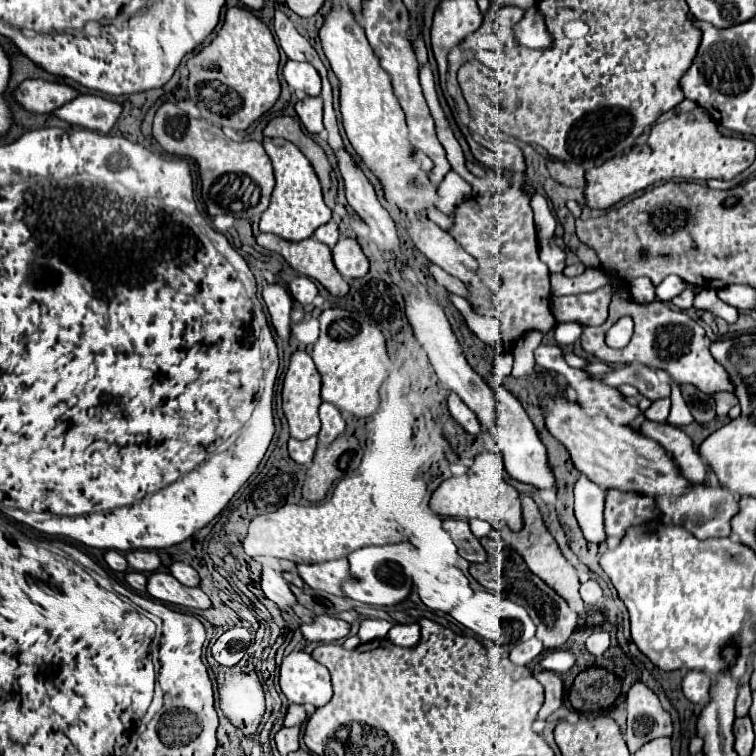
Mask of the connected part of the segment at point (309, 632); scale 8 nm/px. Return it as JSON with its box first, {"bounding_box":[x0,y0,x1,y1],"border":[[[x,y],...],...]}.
{"bounding_box":[300,616,350,642],"border":[[[316,616],[310,624],[300,626],[308,642],[336,642],[348,636],[350,624],[332,616]]]}

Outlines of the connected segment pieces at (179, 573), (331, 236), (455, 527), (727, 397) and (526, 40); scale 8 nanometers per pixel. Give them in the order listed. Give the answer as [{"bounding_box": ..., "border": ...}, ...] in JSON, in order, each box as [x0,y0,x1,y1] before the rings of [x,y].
[{"bounding_box":[170,562,200,586],"border":[[[174,562],[170,566],[170,574],[176,580],[180,580],[184,586],[200,586],[200,574],[192,566],[188,566],[184,562]]]},{"bounding_box":[314,222,338,246],"border":[[[328,222],[328,224],[324,224],[324,226],[320,226],[316,232],[314,232],[314,238],[316,240],[320,240],[320,242],[324,242],[326,246],[334,246],[336,242],[338,242],[338,224],[336,222]]]},{"bounding_box":[444,518,488,562],"border":[[[444,518],[444,530],[450,534],[450,538],[454,540],[454,544],[458,546],[458,554],[462,556],[462,558],[466,558],[462,552],[466,552],[466,554],[478,554],[480,552],[480,556],[484,554],[484,560],[482,562],[486,562],[486,558],[488,558],[488,554],[486,554],[486,550],[482,548],[482,544],[478,542],[478,538],[470,532],[470,528],[468,528],[468,522],[464,522],[464,520],[454,520],[454,518]]]},{"bounding_box":[712,392,738,416],"border":[[[732,392],[712,394],[712,398],[714,398],[714,402],[716,402],[716,414],[718,414],[718,416],[726,416],[726,414],[728,414],[728,410],[730,410],[732,406],[736,406],[736,404],[738,404],[738,400],[734,398],[734,394],[732,394]]]},{"bounding_box":[512,6,552,48],"border":[[[536,6],[526,10],[524,20],[518,22],[516,26],[512,26],[512,36],[514,36],[514,42],[518,46],[526,46],[526,48],[548,48],[548,46],[552,46],[550,34],[544,26],[544,18]]]}]

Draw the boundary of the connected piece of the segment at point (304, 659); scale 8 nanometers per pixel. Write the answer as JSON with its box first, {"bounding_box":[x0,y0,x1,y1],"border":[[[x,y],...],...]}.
{"bounding_box":[280,650,332,706],"border":[[[294,650],[280,664],[280,688],[294,704],[324,706],[332,698],[330,674],[310,654]]]}

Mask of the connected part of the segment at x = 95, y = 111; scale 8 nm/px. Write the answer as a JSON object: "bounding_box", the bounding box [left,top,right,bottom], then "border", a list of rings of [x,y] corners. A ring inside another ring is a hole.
{"bounding_box":[54,96,120,132],"border":[[[78,96],[72,102],[54,110],[54,114],[74,126],[82,126],[96,132],[108,132],[120,116],[120,104],[102,96]]]}

